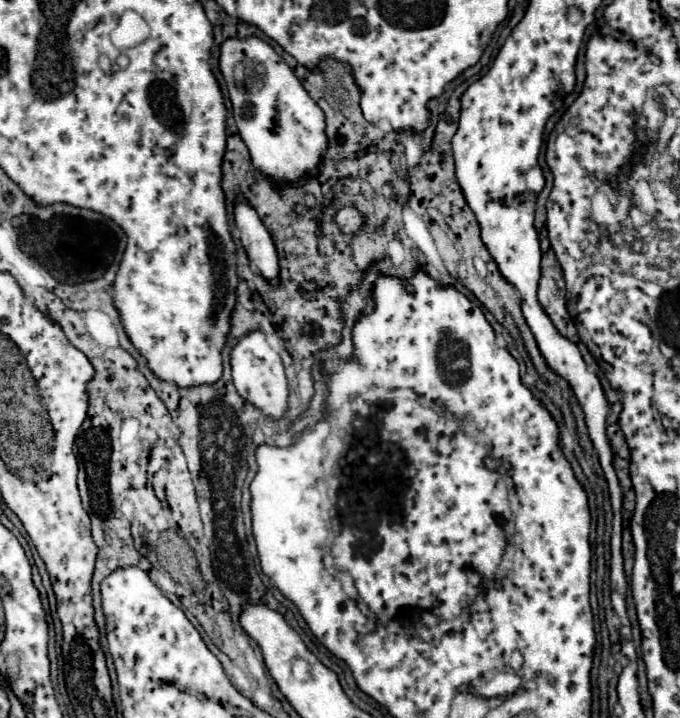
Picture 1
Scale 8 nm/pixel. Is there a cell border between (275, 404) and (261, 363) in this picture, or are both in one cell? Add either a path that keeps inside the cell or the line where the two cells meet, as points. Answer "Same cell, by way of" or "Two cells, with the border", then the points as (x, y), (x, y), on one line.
Same cell, by way of (276, 403)

